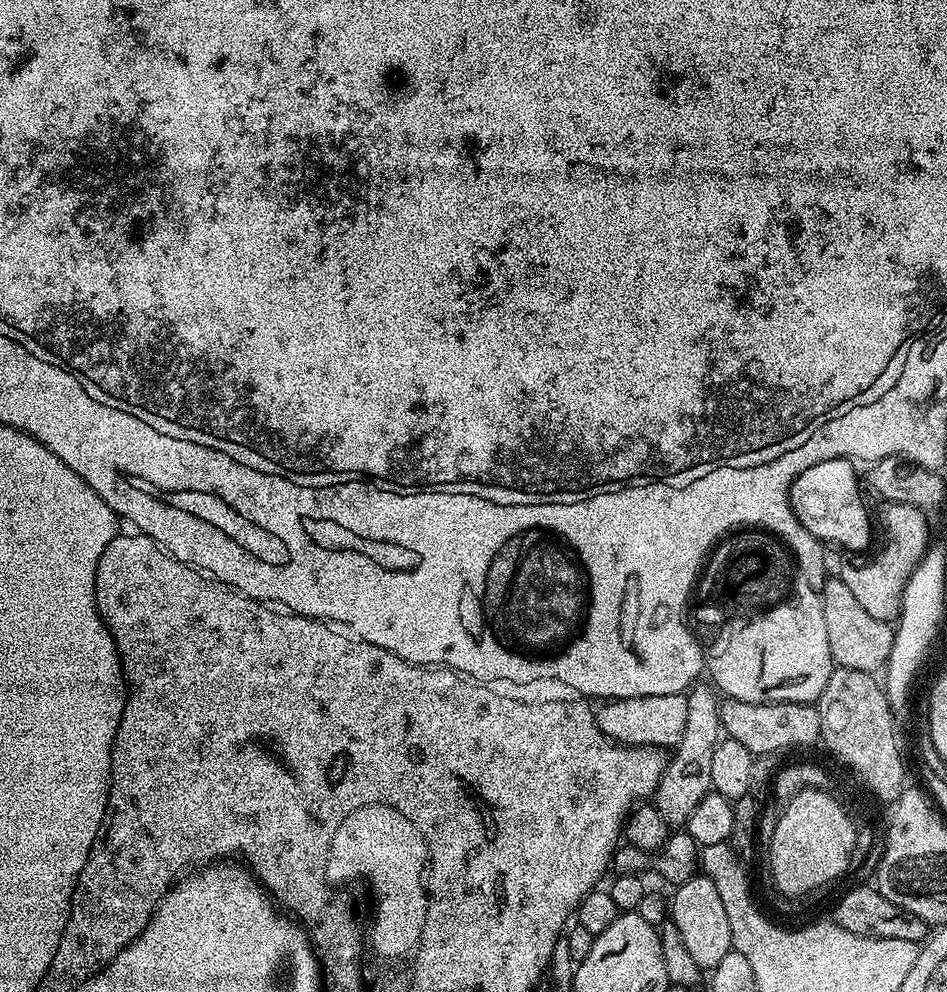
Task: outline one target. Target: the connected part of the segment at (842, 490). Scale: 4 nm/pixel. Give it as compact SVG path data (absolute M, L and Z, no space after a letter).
M827 460L802 470L788 491L788 501L798 522L810 534L814 534L825 545L837 544L849 548L849 553L860 551L872 540L872 524L868 521L868 508L860 497L860 484L856 481L857 465L850 460Z

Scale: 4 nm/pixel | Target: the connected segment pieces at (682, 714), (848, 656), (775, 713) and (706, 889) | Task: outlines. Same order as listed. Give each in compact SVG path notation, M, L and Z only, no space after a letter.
M650 694L649 696L631 696L625 700L610 700L601 703L595 709L596 725L604 731L609 740L631 747L650 746L665 750L675 749L676 743L682 738L682 730L686 730L686 710L688 698L684 694Z
M843 578L825 579L822 599L822 618L826 618L826 638L830 638L833 665L873 674L879 673L890 658L890 650L896 637L895 627L887 620L873 618L855 600L854 593L850 591L850 586L846 586Z
M725 699L720 705L720 727L723 735L734 742L742 742L753 757L768 756L783 748L804 748L820 740L820 709L816 704L798 702L742 702Z
M695 874L672 893L674 894L670 922L678 926L678 934L682 934L682 942L686 945L687 952L702 970L716 968L718 962L722 962L722 958L726 958L726 954L733 951L729 919L726 918L717 887L709 876Z

